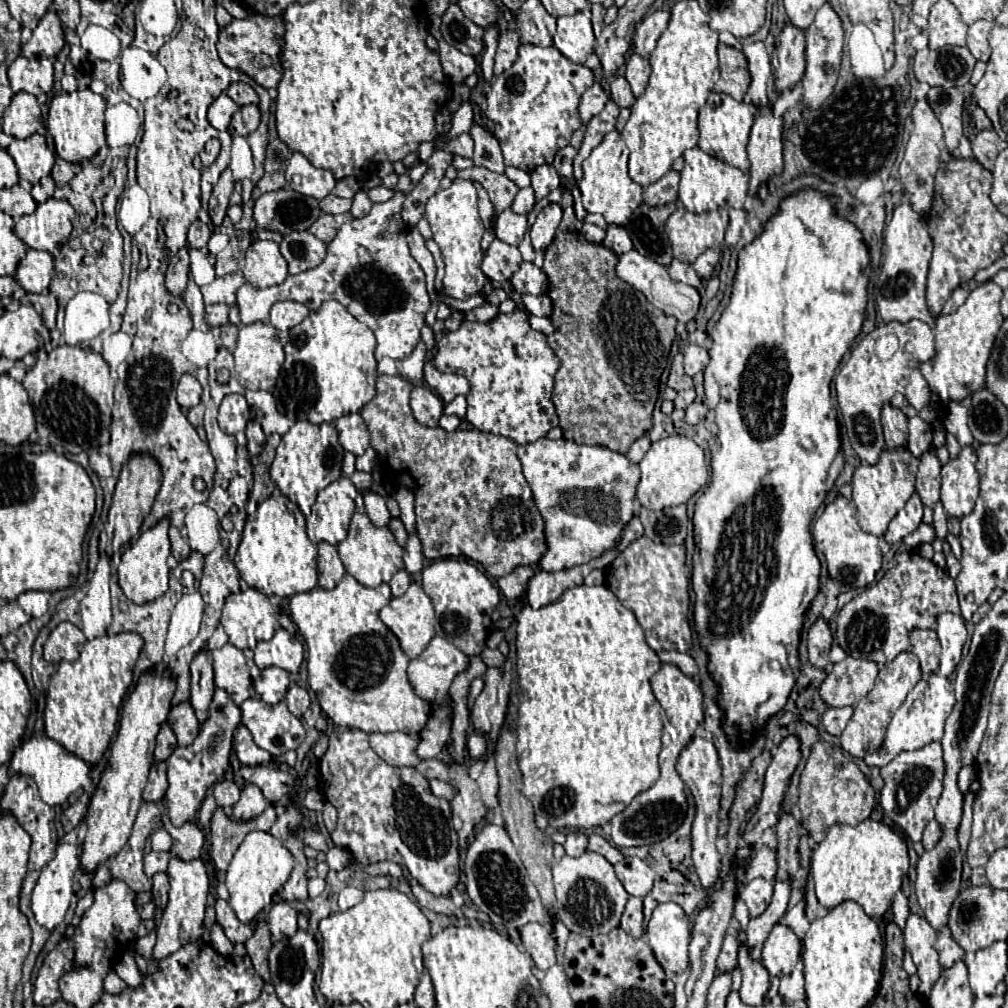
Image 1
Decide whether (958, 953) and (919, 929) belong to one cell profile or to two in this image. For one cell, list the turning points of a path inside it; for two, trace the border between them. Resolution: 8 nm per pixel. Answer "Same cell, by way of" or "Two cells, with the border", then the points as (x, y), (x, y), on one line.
Two cells, with the border (937, 932), (937, 942), (935, 943), (935, 949), (936, 952), (938, 952), (939, 954), (939, 963), (943, 969)

